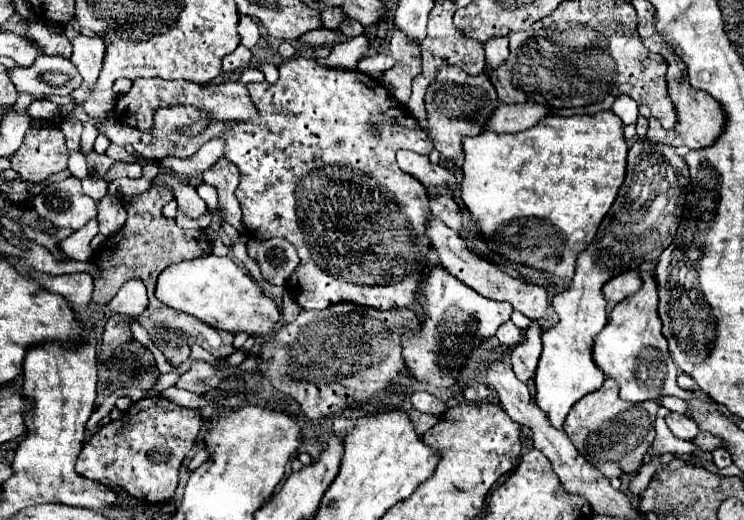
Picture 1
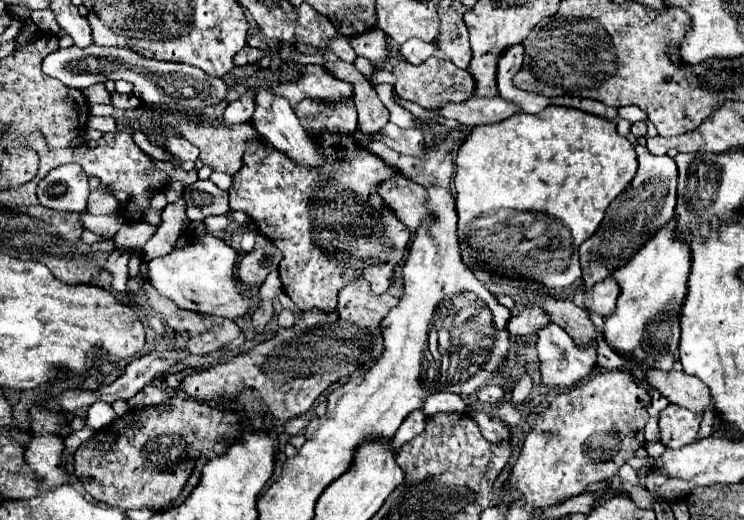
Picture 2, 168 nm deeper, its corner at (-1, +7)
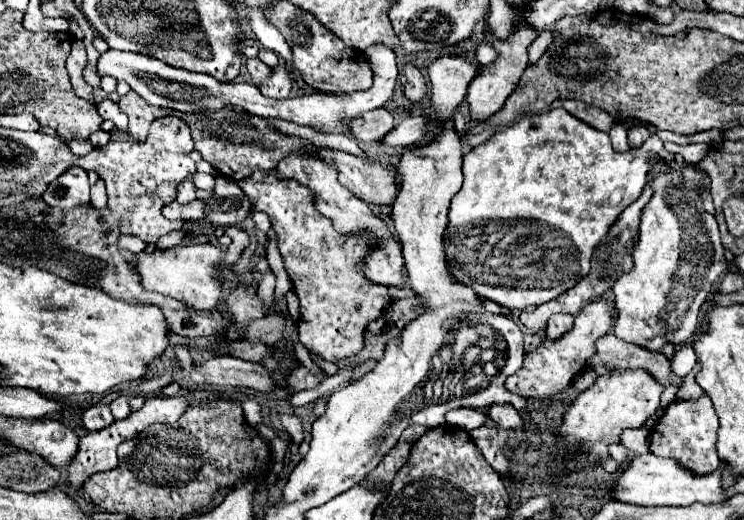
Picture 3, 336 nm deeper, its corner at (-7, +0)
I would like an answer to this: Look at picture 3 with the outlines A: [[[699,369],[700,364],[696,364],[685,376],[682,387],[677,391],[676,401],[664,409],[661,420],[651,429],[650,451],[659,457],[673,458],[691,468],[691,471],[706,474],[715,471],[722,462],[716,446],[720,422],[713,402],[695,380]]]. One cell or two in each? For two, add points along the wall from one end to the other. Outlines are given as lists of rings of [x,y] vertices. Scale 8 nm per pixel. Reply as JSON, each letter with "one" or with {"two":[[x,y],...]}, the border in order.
{"A":{"two":[[705,395],[703,394],[692,400],[676,400]]}}

